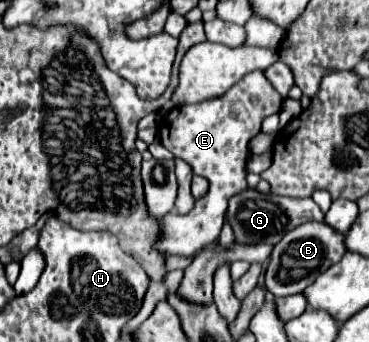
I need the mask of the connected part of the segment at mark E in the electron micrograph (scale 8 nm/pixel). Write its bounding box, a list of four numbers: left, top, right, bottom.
[156,71,284,255]

